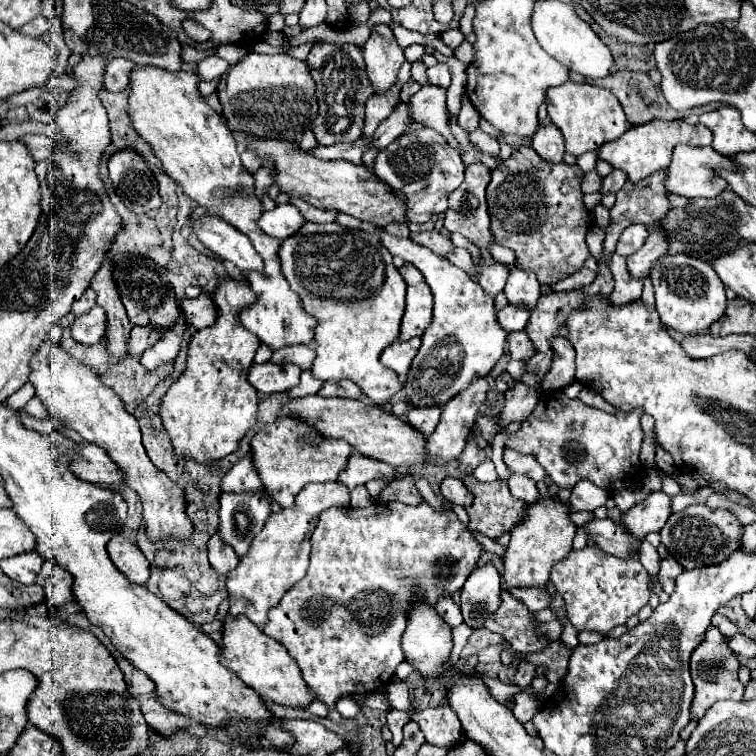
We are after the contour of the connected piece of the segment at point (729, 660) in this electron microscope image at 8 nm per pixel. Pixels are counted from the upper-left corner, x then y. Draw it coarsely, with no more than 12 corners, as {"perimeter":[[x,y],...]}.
{"perimeter":[[710,627],[694,649],[690,719],[720,699],[742,701],[740,663]]}

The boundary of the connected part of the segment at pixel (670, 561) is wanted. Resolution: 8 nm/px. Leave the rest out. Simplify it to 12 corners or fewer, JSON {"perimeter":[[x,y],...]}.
{"perimeter":[[672,555],[660,563],[658,579],[666,593],[674,593],[674,581],[682,567]]}

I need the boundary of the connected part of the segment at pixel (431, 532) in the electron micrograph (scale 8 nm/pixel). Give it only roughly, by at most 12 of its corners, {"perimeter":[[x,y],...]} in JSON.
{"perimeter":[[326,509],[262,631],[328,707],[386,687],[414,593],[484,549],[452,509]]}

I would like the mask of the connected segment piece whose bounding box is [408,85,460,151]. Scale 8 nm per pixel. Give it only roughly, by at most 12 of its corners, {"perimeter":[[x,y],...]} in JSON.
{"perimeter":[[426,85],[410,101],[408,113],[446,137],[460,151],[446,113],[446,89]]}

